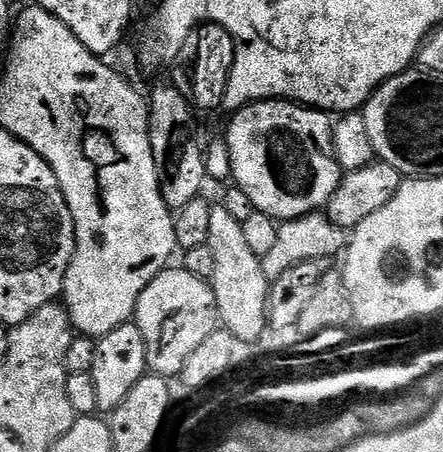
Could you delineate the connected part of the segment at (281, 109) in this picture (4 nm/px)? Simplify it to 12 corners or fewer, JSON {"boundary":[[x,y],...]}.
{"boundary":[[257,100],[224,133],[254,211],[325,209],[343,178],[321,108]]}

